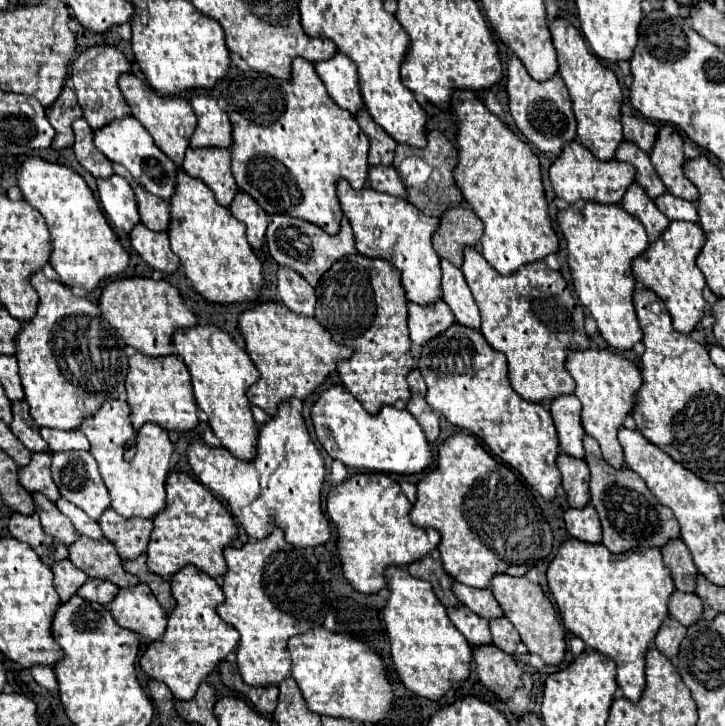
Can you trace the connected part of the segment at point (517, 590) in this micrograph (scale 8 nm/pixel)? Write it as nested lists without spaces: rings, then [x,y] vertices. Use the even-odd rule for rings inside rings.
[[[496,574],[492,578],[490,590],[492,590],[494,598],[498,600],[498,604],[502,606],[504,616],[518,630],[528,652],[538,654],[548,666],[562,664],[564,656],[566,656],[566,632],[558,620],[554,604],[546,598],[544,590],[538,584],[532,584],[526,576],[514,578],[514,576],[502,576],[502,574]]]

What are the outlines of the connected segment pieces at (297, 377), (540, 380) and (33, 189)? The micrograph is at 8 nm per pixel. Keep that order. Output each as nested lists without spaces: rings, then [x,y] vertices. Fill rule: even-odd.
[[[280,302],[258,304],[246,310],[240,316],[240,330],[246,340],[246,352],[260,372],[260,380],[248,390],[248,398],[270,416],[278,412],[278,404],[290,398],[306,400],[336,370],[338,360],[352,356],[352,348],[334,342],[316,318],[294,314]]]
[[[464,250],[464,278],[482,314],[482,334],[490,346],[504,352],[508,358],[508,376],[512,388],[530,402],[552,402],[562,394],[574,392],[574,380],[566,372],[566,354],[572,350],[588,350],[590,336],[584,330],[584,308],[574,298],[560,272],[554,272],[546,262],[522,266],[516,274],[498,274],[480,252]]]
[[[28,158],[18,168],[18,186],[24,192],[24,200],[34,206],[48,224],[52,234],[50,264],[58,272],[62,284],[92,292],[100,282],[114,280],[124,274],[130,256],[122,248],[92,190],[80,174],[62,164],[50,164],[42,158]]]

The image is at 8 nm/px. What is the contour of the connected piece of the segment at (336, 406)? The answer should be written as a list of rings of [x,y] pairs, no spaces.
[[[332,386],[312,406],[312,422],[320,444],[330,458],[340,460],[348,468],[364,468],[382,474],[420,474],[434,464],[428,440],[408,410],[384,406],[380,414],[370,416],[362,404],[342,386]]]

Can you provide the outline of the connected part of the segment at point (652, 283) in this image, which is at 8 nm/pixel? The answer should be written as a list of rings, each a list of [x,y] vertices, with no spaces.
[[[670,222],[668,230],[632,262],[636,282],[658,294],[672,316],[674,328],[682,334],[690,334],[706,314],[706,300],[702,296],[706,282],[704,274],[696,268],[696,256],[706,242],[704,238],[702,228],[694,222]]]

